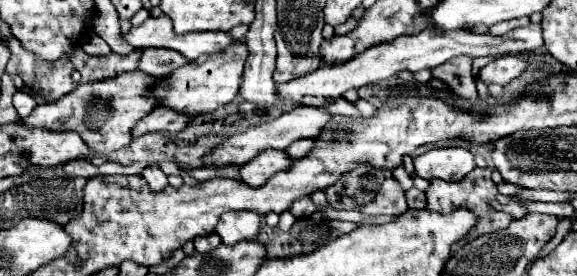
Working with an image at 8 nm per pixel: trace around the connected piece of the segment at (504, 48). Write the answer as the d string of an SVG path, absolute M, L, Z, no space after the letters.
M530 23L528 27L520 27L520 29L512 29L506 35L490 35L490 33L472 33L472 31L432 31L432 29L424 29L418 35L412 37L396 37L394 41L388 43L380 43L376 47L370 47L368 51L362 51L360 55L354 55L348 63L338 63L338 65L320 65L318 71L312 71L304 77L292 79L288 83L276 85L278 97L282 101L290 101L290 103L300 103L300 105L312 105L312 107L320 107L326 109L328 113L338 113L338 115L346 115L356 119L362 117L358 109L355 109L350 102L342 99L342 93L348 89L358 89L362 85L368 83L378 83L384 81L396 73L400 73L402 69L408 71L420 71L420 69L434 69L438 65L442 65L444 61L458 57L458 55L468 55L468 57L502 57L519 52L534 52L538 47L542 47L542 29L540 25Z

